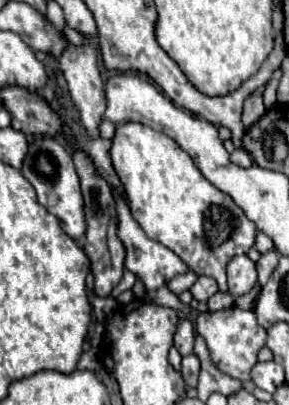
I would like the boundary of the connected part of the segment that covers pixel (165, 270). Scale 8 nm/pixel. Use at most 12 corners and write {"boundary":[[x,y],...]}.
{"boundary":[[117,198],[125,268],[147,292],[159,290],[187,264],[145,236]]}

